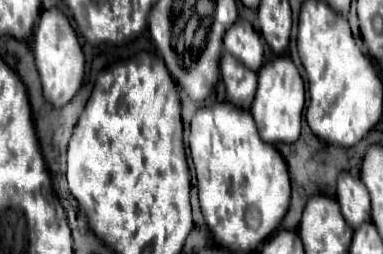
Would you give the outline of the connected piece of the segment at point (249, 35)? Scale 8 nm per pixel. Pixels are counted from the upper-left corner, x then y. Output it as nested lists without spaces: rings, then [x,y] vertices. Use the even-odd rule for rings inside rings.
[[[245,19],[235,21],[235,27],[227,29],[227,35],[223,37],[223,45],[235,59],[239,59],[239,63],[249,67],[251,71],[257,71],[261,67],[263,45],[249,21]]]

